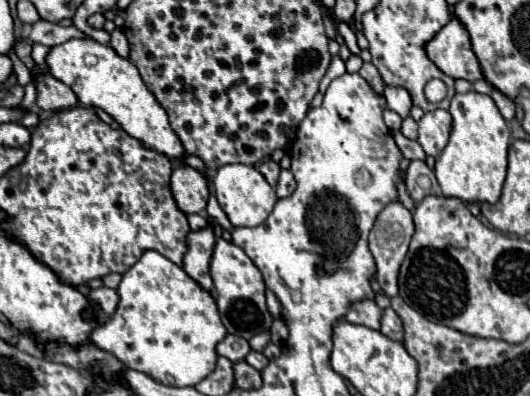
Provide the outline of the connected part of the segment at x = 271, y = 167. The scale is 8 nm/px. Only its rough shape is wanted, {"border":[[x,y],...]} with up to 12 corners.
{"border":[[266,161],[258,171],[270,185],[276,185],[280,165],[276,161]]}

